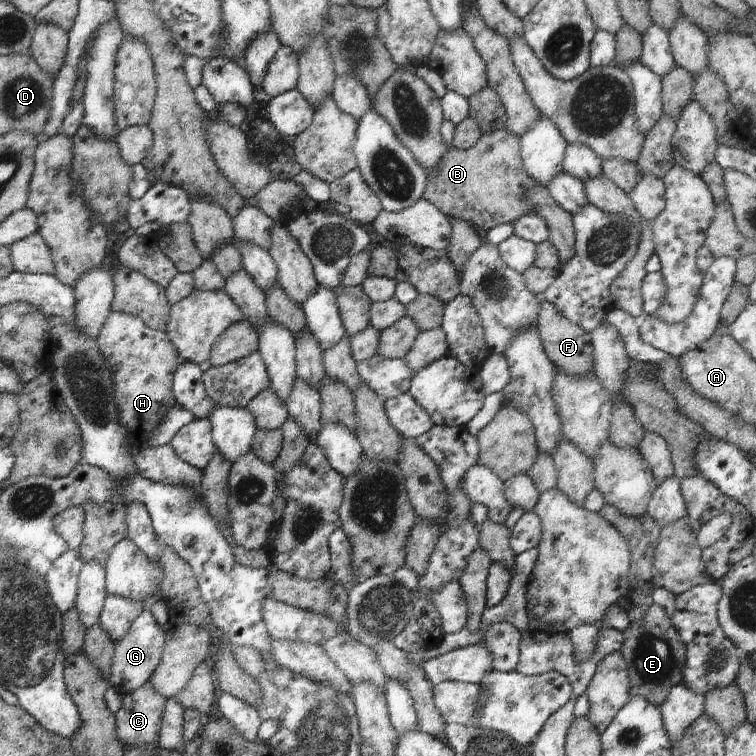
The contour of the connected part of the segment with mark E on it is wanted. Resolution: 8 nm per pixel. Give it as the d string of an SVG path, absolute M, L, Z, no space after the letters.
M653 603L638 621L630 622L624 630L626 640L620 652L626 660L629 673L630 697L642 696L650 704L662 705L672 686L682 682L685 647L672 626L664 608Z

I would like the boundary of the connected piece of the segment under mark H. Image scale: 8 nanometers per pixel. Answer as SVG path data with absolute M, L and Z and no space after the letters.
M110 310L96 342L108 362L108 370L112 372L112 394L118 408L120 426L126 428L127 448L132 455L136 455L149 446L148 438L168 414L168 408L177 404L170 382L172 372L178 366L179 354L165 332L146 326L138 316L114 310Z

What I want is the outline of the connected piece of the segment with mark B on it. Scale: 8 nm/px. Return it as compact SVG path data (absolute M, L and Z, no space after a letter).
M500 129L490 134L483 134L480 141L469 150L459 150L453 146L448 147L448 152L440 158L434 172L430 172L430 175L426 176L423 199L434 204L436 209L440 210L444 216L466 220L484 231L500 224L514 224L518 218L532 214L532 208L526 202L526 200L529 200L529 198L526 198L526 190L530 192L534 186L542 186L542 184L526 173L520 156L518 138L510 130Z

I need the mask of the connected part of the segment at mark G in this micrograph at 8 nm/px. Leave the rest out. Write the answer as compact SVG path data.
M146 608L143 610L142 614L132 622L128 632L115 644L112 666L107 679L110 687L117 688L121 692L132 691L150 680L152 672L160 664L165 644L165 629L158 625L154 616Z

